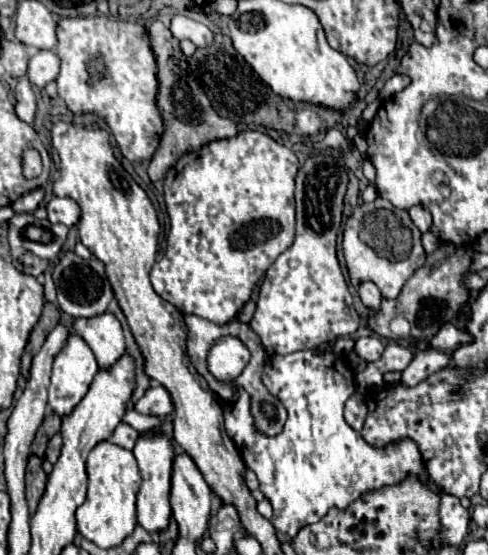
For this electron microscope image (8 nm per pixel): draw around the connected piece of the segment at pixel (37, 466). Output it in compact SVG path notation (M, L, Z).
M31 454L29 464L27 464L27 472L25 472L25 486L27 486L25 496L27 496L27 504L29 504L31 514L35 512L37 504L39 504L39 498L43 496L45 484L47 484L47 474L43 472L41 462L43 462L43 458Z

